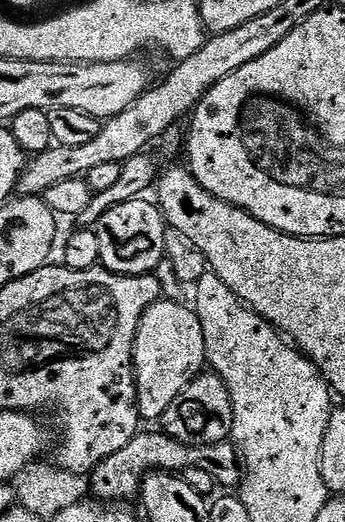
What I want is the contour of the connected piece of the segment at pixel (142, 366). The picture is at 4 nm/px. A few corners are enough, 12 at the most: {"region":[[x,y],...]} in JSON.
{"region":[[161,297],[132,350],[141,420],[205,370],[202,321]]}

